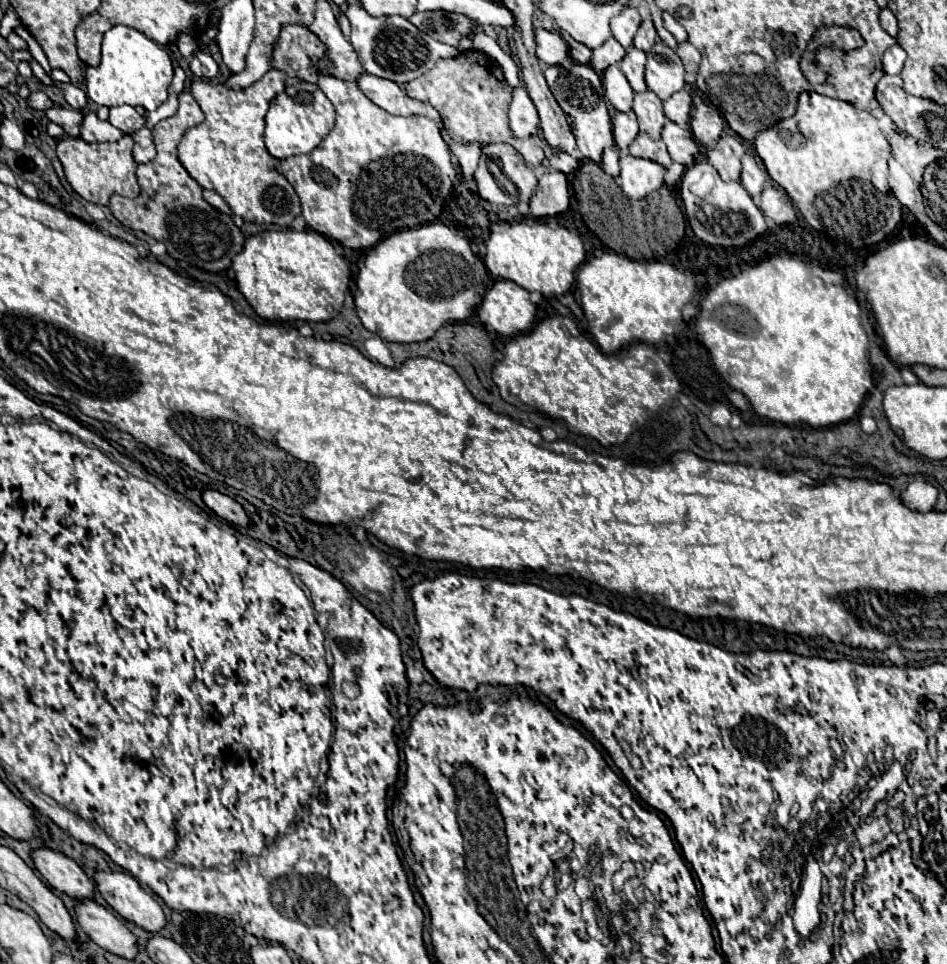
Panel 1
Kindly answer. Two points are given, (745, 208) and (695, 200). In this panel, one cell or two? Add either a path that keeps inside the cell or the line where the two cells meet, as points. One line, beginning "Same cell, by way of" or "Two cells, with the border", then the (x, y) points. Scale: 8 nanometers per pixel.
Same cell, by way of (721, 193)

